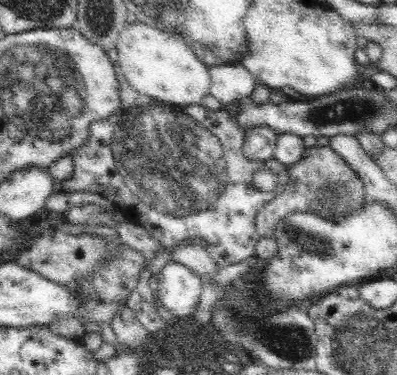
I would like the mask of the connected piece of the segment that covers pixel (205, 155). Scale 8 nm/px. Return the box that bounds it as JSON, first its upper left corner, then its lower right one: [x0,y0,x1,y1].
[60,65,289,266]

